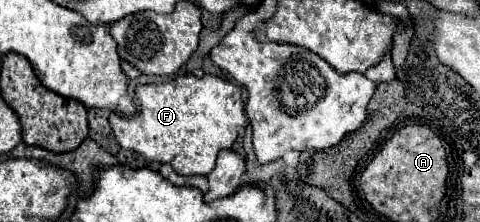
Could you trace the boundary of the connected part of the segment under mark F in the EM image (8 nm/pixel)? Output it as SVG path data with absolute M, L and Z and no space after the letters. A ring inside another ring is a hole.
M182 75L182 77L176 77L172 81L166 81L166 83L148 83L148 85L138 85L136 87L136 97L140 101L140 111L134 115L134 117L122 117L117 118L117 114L112 113L109 116L109 122L116 135L116 141L124 147L124 149L130 149L130 151L136 151L136 153L142 153L146 159L152 159L152 161L158 161L158 163L168 163L174 167L174 171L178 175L208 175L212 169L214 169L214 163L216 163L216 155L218 151L222 149L230 149L232 143L236 141L238 137L238 131L242 127L248 125L248 117L246 117L246 111L244 111L244 101L242 101L242 91L238 85L234 85L232 81L226 81L226 79L220 79L216 75L204 75L204 77L194 77L194 75Z

